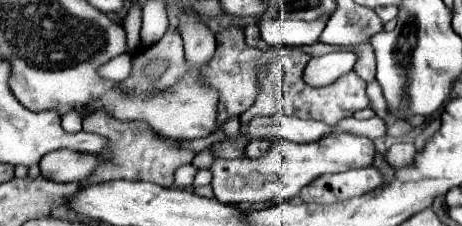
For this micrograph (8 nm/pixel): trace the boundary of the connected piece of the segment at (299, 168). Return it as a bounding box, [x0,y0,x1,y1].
[211,132,375,204]

